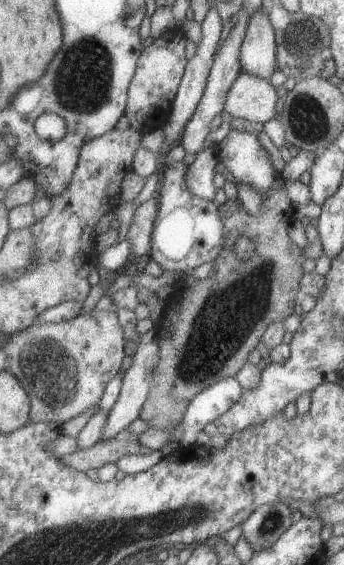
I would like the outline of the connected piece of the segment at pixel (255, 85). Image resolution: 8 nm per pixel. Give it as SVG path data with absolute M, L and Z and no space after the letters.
M240 72L228 88L222 110L233 118L249 122L267 122L278 113L280 100L267 79Z

